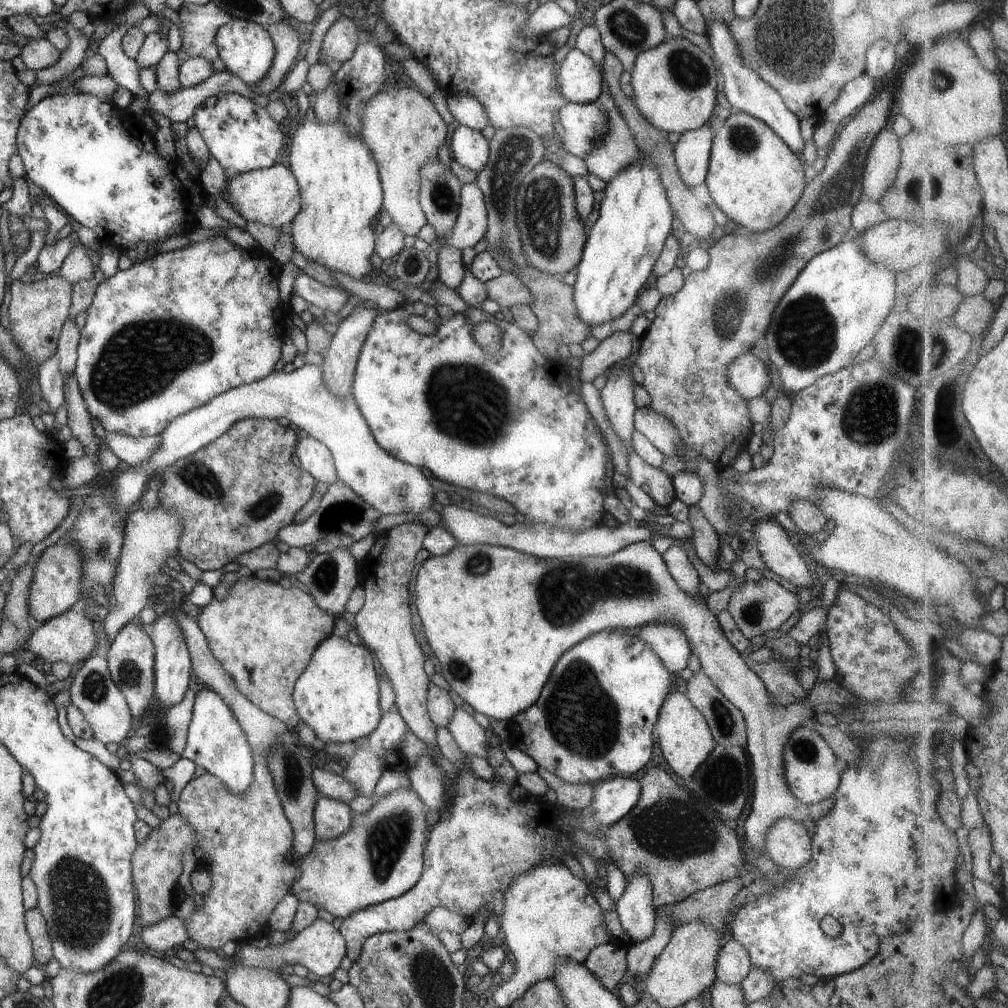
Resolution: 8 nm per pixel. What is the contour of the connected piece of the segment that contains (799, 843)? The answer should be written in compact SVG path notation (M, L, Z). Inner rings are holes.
M780 817L765 834L765 853L783 872L801 869L812 856L806 827L792 817Z

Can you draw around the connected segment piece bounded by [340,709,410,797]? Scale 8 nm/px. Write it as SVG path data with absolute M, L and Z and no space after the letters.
M389 710L388 712L383 712L380 723L376 730L369 734L368 741L365 747L362 745L356 750L354 758L350 760L348 768L342 770L341 776L346 778L347 782L350 782L352 786L356 786L356 795L362 795L370 797L375 791L375 785L377 784L381 775L392 766L386 762L385 753L395 753L400 755L402 765L404 765L404 758L401 756L400 751L402 750L402 744L404 744L404 736L410 732L408 724L404 722L404 718L400 716L398 710Z

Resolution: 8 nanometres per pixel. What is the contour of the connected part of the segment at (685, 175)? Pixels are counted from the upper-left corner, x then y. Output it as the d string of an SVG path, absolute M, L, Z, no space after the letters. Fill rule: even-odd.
M705 125L704 127L683 133L679 142L673 146L678 173L686 187L696 187L705 182L709 170L709 159L714 136L713 130Z

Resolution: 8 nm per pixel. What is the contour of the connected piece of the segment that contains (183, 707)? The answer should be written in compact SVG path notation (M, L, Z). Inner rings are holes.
M190 688L186 696L179 704L170 706L167 711L166 736L169 750L179 754L186 748L187 733L192 722L196 692Z

